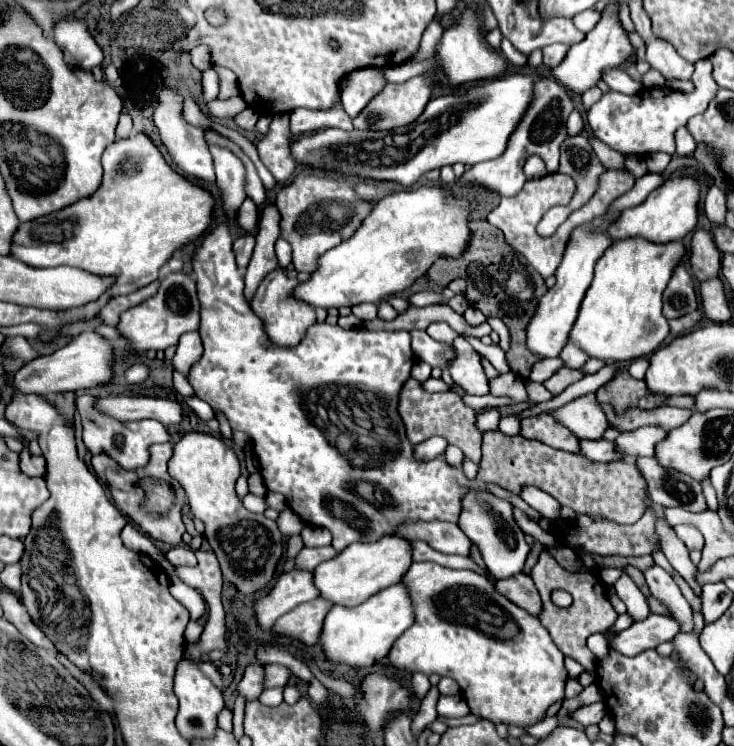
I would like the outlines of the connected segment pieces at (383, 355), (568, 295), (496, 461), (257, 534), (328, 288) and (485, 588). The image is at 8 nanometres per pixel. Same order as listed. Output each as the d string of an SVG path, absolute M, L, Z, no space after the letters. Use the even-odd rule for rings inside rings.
M218 226L212 228L204 238L200 248L196 250L194 258L192 258L192 266L194 266L194 276L196 276L196 284L198 284L198 298L202 302L202 322L200 322L200 336L202 336L202 346L204 352L200 356L198 362L192 364L190 372L188 372L188 382L194 388L194 394L202 400L206 400L214 414L222 412L226 416L226 420L230 422L232 430L240 430L246 432L252 440L252 450L258 458L260 464L260 474L264 478L264 484L270 492L280 492L286 498L286 504L308 524L316 524L316 526L324 526L332 532L332 546L336 548L336 552L342 552L348 544L354 542L374 542L378 538L382 538L384 534L392 534L394 526L404 522L404 520L446 520L446 522L458 522L458 512L460 512L460 498L464 496L464 492L468 490L466 482L458 482L464 480L464 474L460 468L450 466L448 462L444 462L442 458L430 460L430 462L420 462L414 458L414 446L410 444L408 436L406 436L406 428L404 422L400 420L400 414L396 414L396 404L400 400L400 390L404 386L404 382L410 378L410 370L414 364L414 354L410 348L410 332L406 330L398 330L398 332L388 332L388 330L366 330L366 328L356 328L356 330L344 330L338 324L326 324L326 322L316 322L314 326L310 326L306 330L306 336L290 348L282 348L276 346L268 340L262 320L254 314L254 310L250 308L250 302L244 296L244 276L242 272L236 268L236 258L232 252L232 238L226 230L226 226ZM356 482L372 482L374 484L374 502L366 502L362 498L358 498L352 492L352 486ZM334 498L340 500L346 508L352 508L354 514L344 514L344 516L336 516L334 514Z
M606 212L606 216L598 216L594 222L582 224L572 232L566 244L562 262L556 270L556 286L550 288L546 296L542 296L540 306L528 324L528 346L534 354L540 354L544 358L554 358L554 356L560 356L562 348L568 344L572 324L578 316L580 300L584 298L584 292L592 282L594 264L604 254L604 250L612 244L612 238L608 236L608 228L618 220L618 216L620 214L612 216Z
M500 430L484 434L482 462L480 462L480 472L478 472L476 482L478 484L496 482L496 484L508 488L514 494L518 494L522 486L536 486L536 488L548 492L552 498L556 498L562 506L570 506L576 514L598 516L598 518L612 520L616 524L634 524L634 522L638 522L642 518L644 504L648 502L646 482L644 482L640 470L630 462L598 464L598 462L586 460L584 456L570 454L570 452L564 452L564 450L556 450L556 448L550 448L550 446L546 446L542 442L536 442L536 440L526 440L522 436L504 436Z
M190 432L174 446L168 472L184 488L192 516L204 522L204 536L218 556L224 578L244 596L254 596L268 588L284 554L284 536L274 520L252 514L242 506L234 490L234 482L240 476L240 462L234 450L210 434Z
M426 184L420 186L418 190L404 190L390 194L382 198L374 210L368 214L368 218L362 222L362 226L356 230L356 234L348 240L344 240L340 246L328 250L320 260L318 260L318 270L312 274L310 280L302 282L294 294L312 304L314 308L342 308L342 306L356 306L360 302L374 302L378 304L380 300L388 296L396 296L410 288L418 278L422 278L430 266L440 260L440 258L456 258L460 252L464 252L464 244L470 240L470 228L468 220L470 214L476 208L476 200L468 196L460 196L452 190L452 186L442 186L442 184Z
M414 562L402 582L410 588L416 622L392 646L388 654L392 666L410 674L418 670L426 676L440 674L454 678L472 714L484 716L494 724L530 726L544 718L550 704L564 700L564 686L568 680L564 654L552 644L540 620L498 594L486 576L472 570L452 570L432 562Z

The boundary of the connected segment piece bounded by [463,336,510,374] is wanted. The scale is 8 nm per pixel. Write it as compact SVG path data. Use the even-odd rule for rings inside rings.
M463 336L466 340L474 347L478 354L482 354L498 372L510 372L510 366L508 366L508 362L506 362L506 358L504 358L504 352L500 352L502 348L498 346L498 344L490 344L490 346L486 346L486 344L482 344L480 339Z

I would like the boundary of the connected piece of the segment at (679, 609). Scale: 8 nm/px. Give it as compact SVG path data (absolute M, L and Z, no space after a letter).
M652 566L644 572L646 576L646 582L650 586L650 592L654 598L658 598L666 608L668 612L678 620L682 622L682 632L694 632L694 622L692 622L692 610L690 610L690 604L686 602L686 598L682 596L680 588L676 586L676 582L672 580L672 576L660 568L660 566Z

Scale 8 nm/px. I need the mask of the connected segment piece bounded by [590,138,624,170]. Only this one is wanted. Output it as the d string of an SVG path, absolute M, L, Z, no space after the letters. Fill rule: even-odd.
M590 138L590 144L594 146L594 150L596 150L596 154L600 156L600 160L604 162L604 166L608 168L608 170L612 170L612 168L624 168L624 158L622 158L622 154L620 152L616 152L616 150L612 150L612 148L608 148L604 142L600 142L598 138Z

